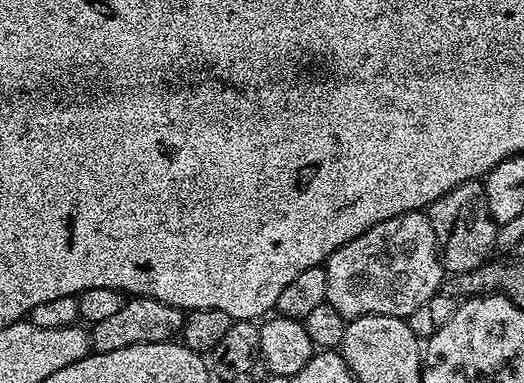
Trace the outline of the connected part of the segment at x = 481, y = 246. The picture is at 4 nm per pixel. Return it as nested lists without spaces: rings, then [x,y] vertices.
[[[484,181],[464,182],[459,188],[451,188],[451,192],[439,196],[439,200],[427,207],[427,213],[431,228],[435,228],[437,255],[446,275],[471,272],[471,268],[479,268],[490,261],[492,254],[489,253],[497,246],[499,226],[487,208]]]

